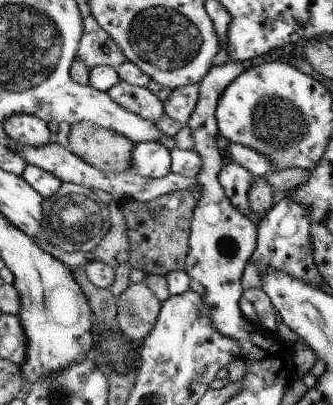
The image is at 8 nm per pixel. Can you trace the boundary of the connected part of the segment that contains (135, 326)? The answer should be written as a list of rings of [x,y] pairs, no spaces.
[[[144,281],[131,283],[118,296],[116,326],[128,341],[137,345],[154,327],[160,308],[161,301]]]

